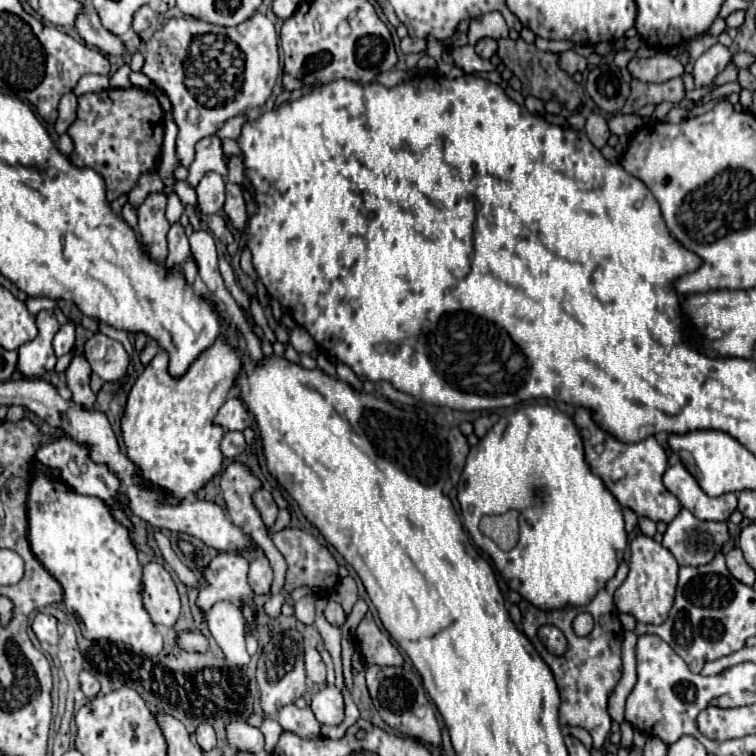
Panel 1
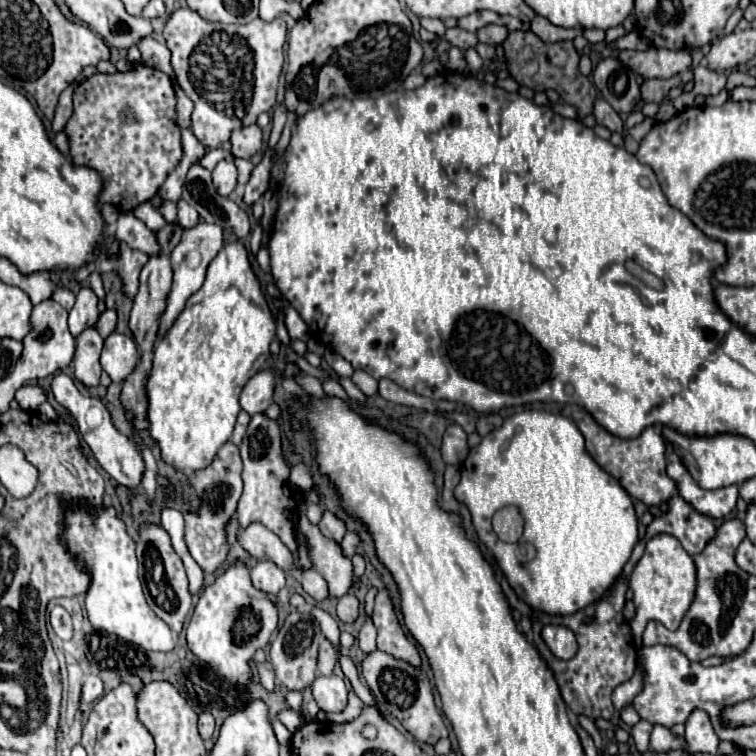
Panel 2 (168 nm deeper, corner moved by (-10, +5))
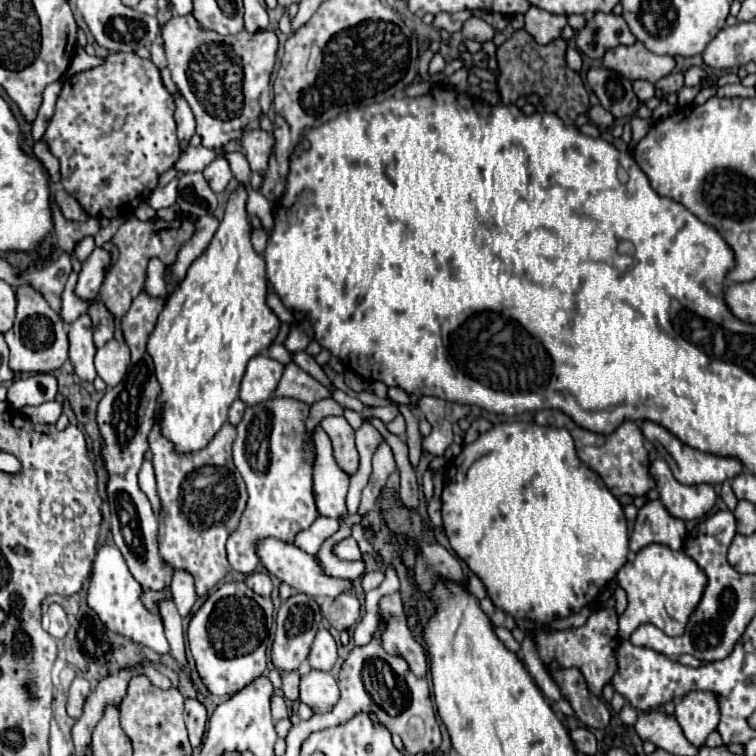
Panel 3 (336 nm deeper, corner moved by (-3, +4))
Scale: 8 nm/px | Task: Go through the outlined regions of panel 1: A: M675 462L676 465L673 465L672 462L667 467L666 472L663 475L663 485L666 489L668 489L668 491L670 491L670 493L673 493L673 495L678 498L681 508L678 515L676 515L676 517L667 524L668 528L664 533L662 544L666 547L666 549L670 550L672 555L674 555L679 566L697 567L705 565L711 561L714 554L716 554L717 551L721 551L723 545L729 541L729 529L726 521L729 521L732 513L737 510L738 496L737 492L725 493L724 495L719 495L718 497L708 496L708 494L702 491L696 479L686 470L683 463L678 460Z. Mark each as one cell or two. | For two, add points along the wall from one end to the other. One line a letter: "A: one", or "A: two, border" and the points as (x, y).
A: two, border (681, 508), (687, 508), (702, 520), (725, 522)

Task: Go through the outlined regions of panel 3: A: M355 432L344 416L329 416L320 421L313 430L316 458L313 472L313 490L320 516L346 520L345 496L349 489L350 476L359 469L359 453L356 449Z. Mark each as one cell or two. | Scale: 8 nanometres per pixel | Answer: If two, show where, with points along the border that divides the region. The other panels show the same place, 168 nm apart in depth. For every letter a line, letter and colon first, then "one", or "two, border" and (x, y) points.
A: two, border (320, 424), (320, 427), (330, 440), (334, 461), (350, 475)

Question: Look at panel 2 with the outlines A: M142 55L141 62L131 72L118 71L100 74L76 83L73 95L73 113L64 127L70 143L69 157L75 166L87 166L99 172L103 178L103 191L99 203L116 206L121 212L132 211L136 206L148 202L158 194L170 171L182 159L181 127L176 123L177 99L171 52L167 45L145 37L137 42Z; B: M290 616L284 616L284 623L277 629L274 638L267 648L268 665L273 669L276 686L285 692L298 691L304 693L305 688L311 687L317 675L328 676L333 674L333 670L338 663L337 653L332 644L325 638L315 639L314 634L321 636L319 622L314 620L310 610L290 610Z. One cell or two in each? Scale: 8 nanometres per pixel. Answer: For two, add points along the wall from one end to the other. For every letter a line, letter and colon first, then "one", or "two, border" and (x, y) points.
A: two, border (140, 63), (159, 69), (173, 79)
B: two, border (318, 640), (318, 651), (316, 654), (316, 671), (318, 673)

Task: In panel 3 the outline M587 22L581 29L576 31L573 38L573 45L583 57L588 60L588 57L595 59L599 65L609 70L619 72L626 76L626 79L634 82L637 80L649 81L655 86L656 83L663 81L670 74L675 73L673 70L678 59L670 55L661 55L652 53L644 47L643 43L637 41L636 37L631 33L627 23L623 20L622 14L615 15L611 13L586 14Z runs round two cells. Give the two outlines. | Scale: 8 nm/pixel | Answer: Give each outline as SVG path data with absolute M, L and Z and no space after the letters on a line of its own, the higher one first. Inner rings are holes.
M599 11L586 14L585 19L587 22L576 31L572 43L587 60L591 57L598 62L607 50L618 45L630 46L637 41L623 20L622 14Z
M640 41L630 46L613 47L607 50L603 58L598 61L602 67L619 72L632 82L644 80L649 81L653 86L675 73L676 70L673 70L673 67L677 62L678 59L670 55L648 51Z

